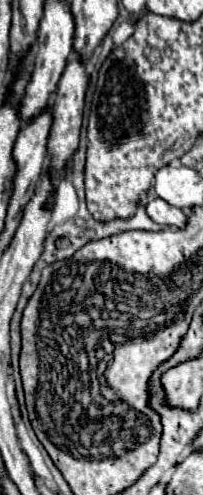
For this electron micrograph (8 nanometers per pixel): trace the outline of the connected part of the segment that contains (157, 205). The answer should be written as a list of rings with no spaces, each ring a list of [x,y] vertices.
[[[159,197],[149,201],[145,209],[147,209],[147,215],[159,225],[167,225],[167,227],[175,227],[175,229],[183,229],[187,225],[187,215],[181,209],[169,205],[167,201],[163,201]]]

